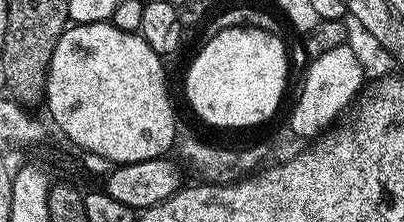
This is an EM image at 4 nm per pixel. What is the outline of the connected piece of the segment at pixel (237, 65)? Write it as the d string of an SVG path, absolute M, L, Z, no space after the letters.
M222 29L209 38L206 46L194 57L186 73L186 97L198 117L203 117L218 129L246 129L266 121L278 109L282 92L286 89L286 49L278 33L265 33L259 29Z

